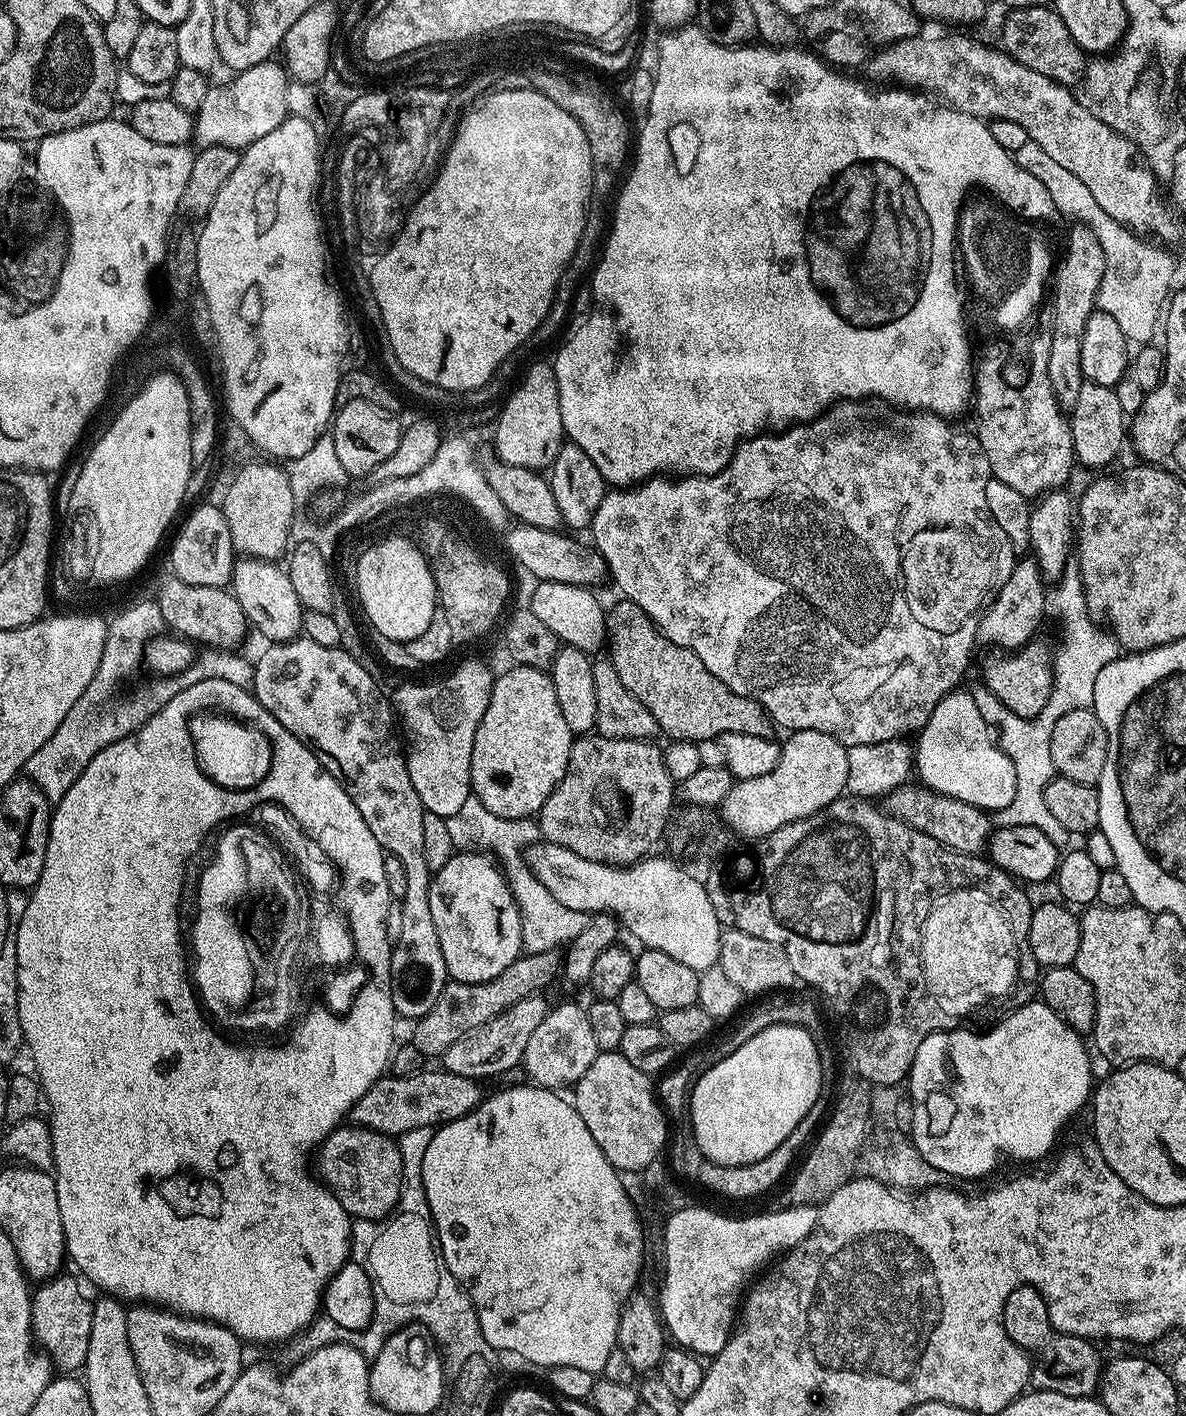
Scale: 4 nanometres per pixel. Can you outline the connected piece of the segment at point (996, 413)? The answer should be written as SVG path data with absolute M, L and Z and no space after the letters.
M1048 334L1033 338L1028 354L1026 350L1028 365L1021 370L1017 384L1011 384L1003 371L992 370L985 375L984 384L977 383L974 388L974 434L980 439L993 477L1029 498L1063 489L1074 465L1072 426L1048 377L1051 341Z

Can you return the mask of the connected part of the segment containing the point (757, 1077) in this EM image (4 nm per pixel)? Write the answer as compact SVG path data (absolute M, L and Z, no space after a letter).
M772 1024L754 1034L729 1057L722 1058L714 1067L695 1077L692 1089L691 1135L696 1145L710 1158L710 1162L722 1166L742 1166L758 1162L770 1154L806 1118L811 1106L822 1090L822 1066L815 1038L800 1024Z

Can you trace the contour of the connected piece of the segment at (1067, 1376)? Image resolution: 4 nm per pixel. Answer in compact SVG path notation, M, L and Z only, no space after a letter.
M1023 1287L1015 1288L1006 1298L1002 1306L1002 1326L1006 1334L1014 1343L1023 1345L1024 1336L1032 1340L1036 1347L1030 1384L1037 1392L1053 1392L1054 1394L1066 1394L1070 1398L1092 1398L1097 1395L1100 1386L1100 1373L1102 1371L1102 1359L1096 1353L1097 1345L1091 1340L1083 1340L1081 1336L1067 1336L1065 1332L1049 1331L1049 1336L1044 1336L1045 1321L1036 1312L1032 1312L1024 1320L1024 1292Z

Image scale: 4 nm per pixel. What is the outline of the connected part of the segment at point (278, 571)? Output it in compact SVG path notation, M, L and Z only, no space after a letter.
M252 556L237 559L232 565L230 591L249 625L265 636L268 642L295 640L301 635L300 623L306 609L301 606L298 594L290 583L287 571L279 563L270 560L255 560Z

